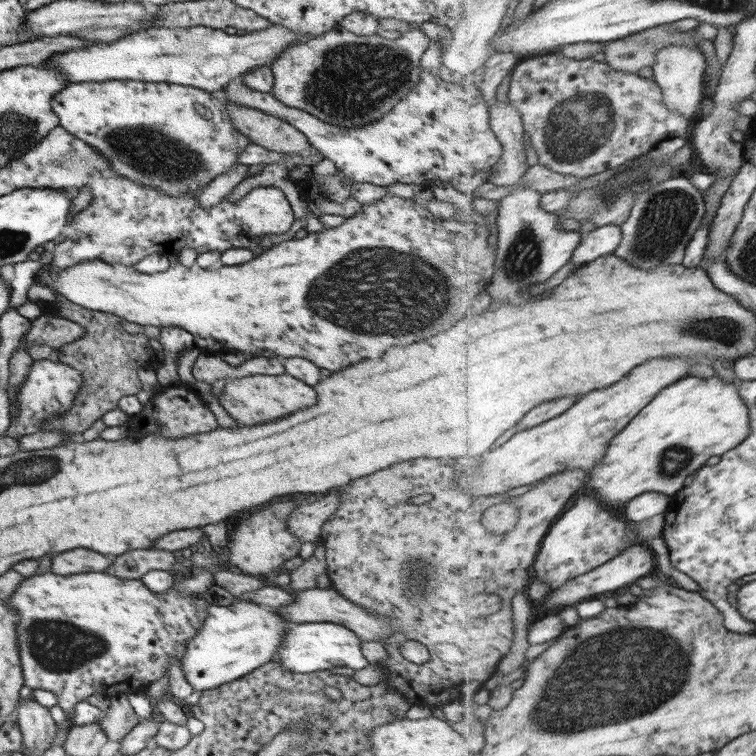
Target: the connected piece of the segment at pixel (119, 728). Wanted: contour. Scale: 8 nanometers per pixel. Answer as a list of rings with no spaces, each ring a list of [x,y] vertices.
[[[126,693],[109,698],[109,701],[110,709],[104,713],[100,724],[109,740],[116,742],[139,723],[140,717],[132,709]]]

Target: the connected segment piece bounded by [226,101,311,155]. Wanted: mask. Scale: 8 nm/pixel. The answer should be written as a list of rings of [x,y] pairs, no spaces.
[[[230,101],[226,102],[226,110],[232,126],[250,138],[252,143],[285,155],[310,153],[311,144],[307,136],[280,118]]]

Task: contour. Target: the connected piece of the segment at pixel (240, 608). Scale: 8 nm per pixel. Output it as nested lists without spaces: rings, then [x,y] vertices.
[[[236,600],[230,606],[212,605],[208,607],[208,610],[209,615],[200,627],[198,635],[192,637],[186,643],[187,649],[181,661],[181,669],[194,691],[213,689],[225,682],[235,681],[237,678],[243,677],[245,674],[274,660],[275,654],[281,646],[280,643],[286,635],[286,628],[292,624],[286,622],[285,618],[276,611],[262,608],[260,603],[256,604],[256,602],[250,602],[250,600]]]

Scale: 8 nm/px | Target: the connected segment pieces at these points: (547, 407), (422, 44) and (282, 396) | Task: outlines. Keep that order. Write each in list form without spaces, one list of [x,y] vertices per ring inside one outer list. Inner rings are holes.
[[[565,396],[564,398],[560,398],[560,400],[554,400],[554,402],[548,402],[548,404],[542,404],[542,406],[534,408],[532,414],[528,414],[514,430],[510,430],[510,432],[500,440],[500,444],[506,444],[516,432],[522,432],[522,430],[540,426],[540,424],[544,424],[545,422],[554,420],[554,418],[558,418],[558,416],[562,416],[562,414],[568,412],[576,402],[578,402],[578,396],[568,396],[568,398]]]
[[[412,22],[411,25],[413,31],[407,31],[396,39],[383,38],[377,34],[360,36],[338,28],[311,37],[310,40],[291,44],[270,66],[275,78],[270,92],[272,98],[284,106],[304,110],[321,122],[341,128],[362,128],[382,119],[392,111],[400,98],[406,97],[421,77],[421,56],[431,40],[420,30],[419,24]]]
[[[286,372],[272,376],[268,374],[253,374],[242,378],[229,379],[220,395],[219,403],[240,425],[263,424],[277,418],[284,418],[300,408],[314,406],[318,402],[314,388],[292,378]]]

